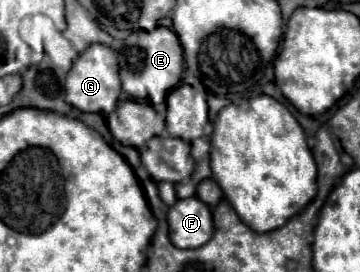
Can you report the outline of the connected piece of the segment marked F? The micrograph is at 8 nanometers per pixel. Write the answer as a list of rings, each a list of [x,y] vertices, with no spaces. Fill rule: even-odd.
[[[196,196],[178,200],[168,210],[170,240],[176,248],[198,248],[204,246],[214,232],[212,212]]]

